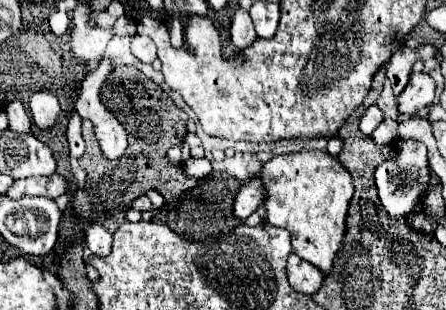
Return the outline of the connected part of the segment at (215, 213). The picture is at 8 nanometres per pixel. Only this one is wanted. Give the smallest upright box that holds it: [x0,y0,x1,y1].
[153,174,239,240]

